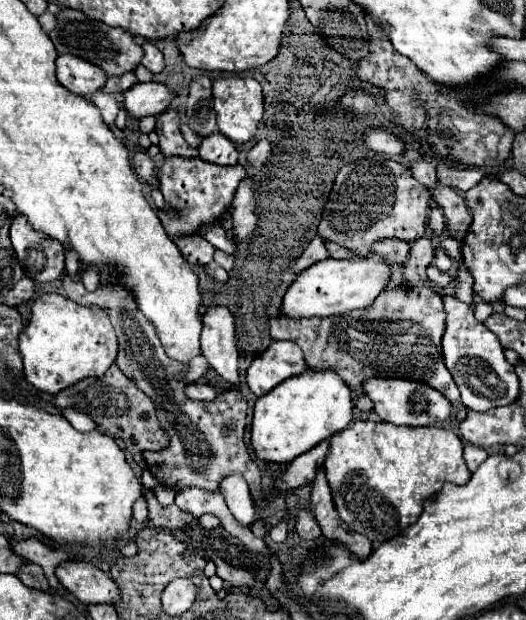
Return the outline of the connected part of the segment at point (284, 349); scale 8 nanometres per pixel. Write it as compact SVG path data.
M274 340L246 370L246 382L256 396L268 394L274 386L290 376L302 374L306 362L298 344L290 340Z

